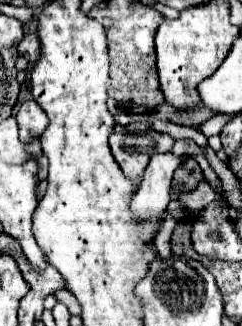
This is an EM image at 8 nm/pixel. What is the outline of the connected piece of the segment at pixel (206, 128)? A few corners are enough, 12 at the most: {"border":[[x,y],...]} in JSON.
{"border":[[226,115],[206,121],[200,125],[206,137],[218,135],[224,123]]}

